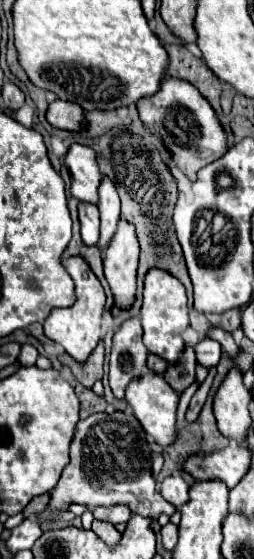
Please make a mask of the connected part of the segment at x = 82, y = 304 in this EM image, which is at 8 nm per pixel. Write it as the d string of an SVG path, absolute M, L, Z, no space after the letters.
M82 257L64 259L64 267L70 271L70 277L76 283L76 303L68 309L52 311L52 315L44 321L44 335L48 339L52 339L54 343L60 343L74 361L86 363L86 359L90 357L90 353L96 349L96 345L102 339L100 325L102 325L102 311L104 311L106 295L104 295L100 281L96 279L96 275L92 273L92 269L88 267L88 263Z

